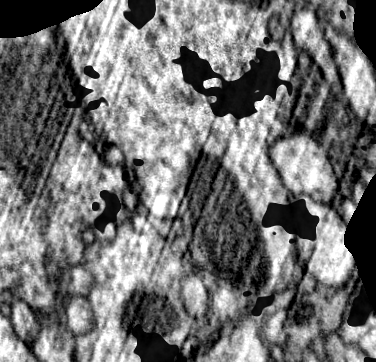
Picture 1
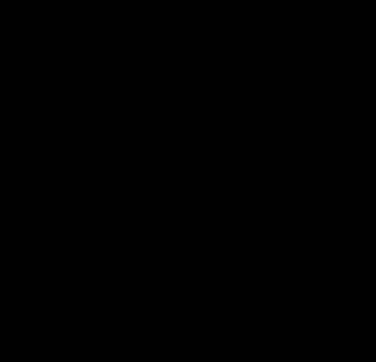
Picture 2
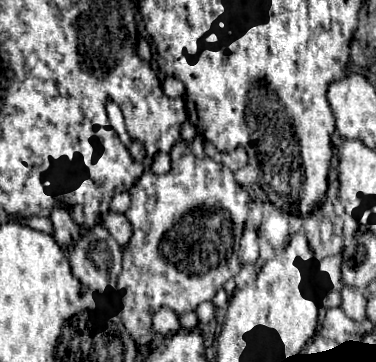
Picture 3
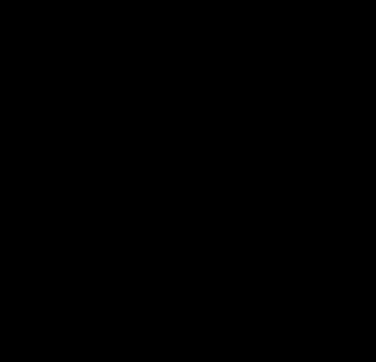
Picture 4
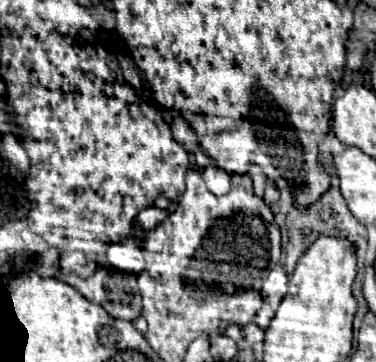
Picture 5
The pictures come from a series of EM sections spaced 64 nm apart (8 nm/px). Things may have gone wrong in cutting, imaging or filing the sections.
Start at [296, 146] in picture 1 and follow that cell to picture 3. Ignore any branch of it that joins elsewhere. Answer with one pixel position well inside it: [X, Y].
[356, 103]

